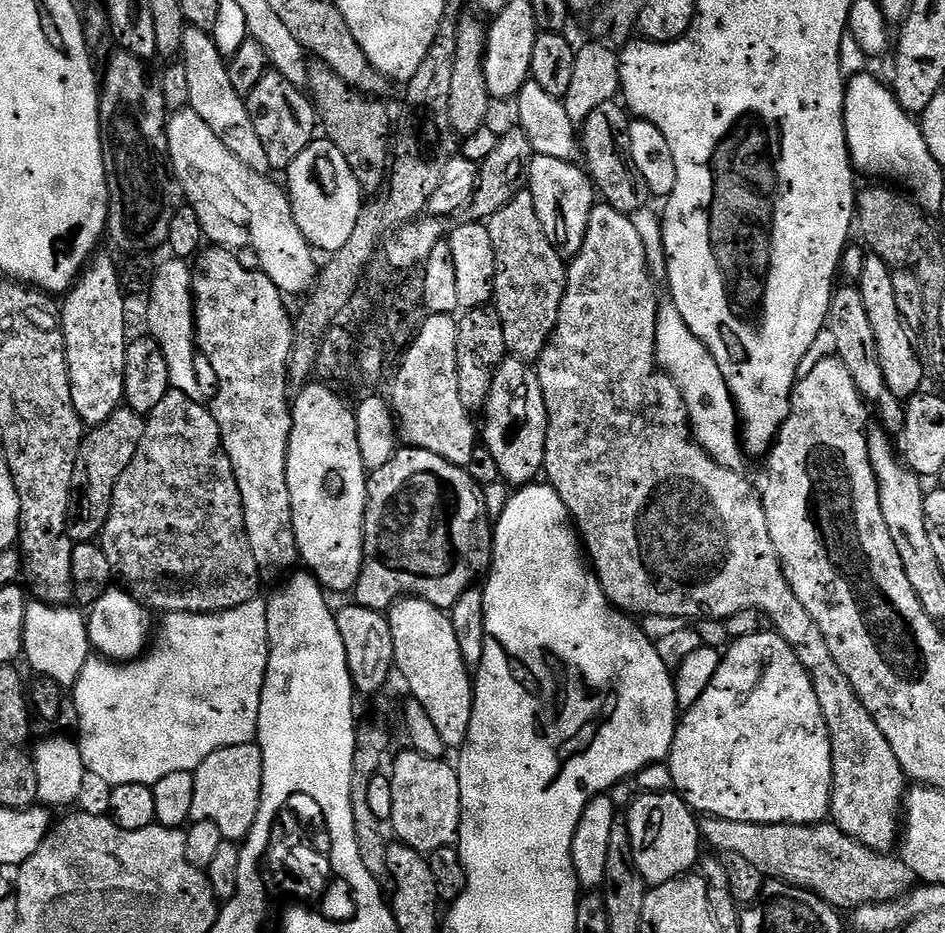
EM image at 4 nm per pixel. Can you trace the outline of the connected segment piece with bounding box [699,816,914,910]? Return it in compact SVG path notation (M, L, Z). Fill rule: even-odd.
M709 816L699 821L703 843L717 848L720 854L742 854L768 880L780 880L795 888L812 892L837 910L855 910L864 904L881 904L907 896L914 887L914 877L910 866L899 855L875 852L831 822L819 824L755 824L754 822L730 822L719 816Z

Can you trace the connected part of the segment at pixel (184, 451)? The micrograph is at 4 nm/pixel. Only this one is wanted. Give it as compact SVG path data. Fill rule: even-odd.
M170 390L154 410L147 413L142 442L136 445L136 453L126 466L122 478L118 478L118 486L114 486L114 498L110 506L110 518L98 543L108 557L115 579L122 585L123 591L130 593L139 604L153 613L169 612L224 612L234 606L242 606L246 602L257 599L261 595L260 567L254 562L254 550L250 550L250 538L246 534L246 518L242 506L242 494L238 490L238 482L234 478L234 470L230 466L230 458L224 449L224 443L218 430L218 422L212 417L211 407L202 403L195 396Z

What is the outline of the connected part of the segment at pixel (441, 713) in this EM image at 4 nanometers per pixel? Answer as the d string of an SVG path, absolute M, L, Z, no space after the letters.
M417 596L397 600L386 615L390 634L394 634L394 668L408 683L411 699L426 706L426 714L439 730L445 749L463 748L472 717L474 676L462 658L462 650L458 650L458 634L454 634L451 615Z

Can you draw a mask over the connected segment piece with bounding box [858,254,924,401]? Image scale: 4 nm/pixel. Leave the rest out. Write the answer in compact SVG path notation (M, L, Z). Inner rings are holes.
M869 254L866 266L862 266L862 278L858 282L862 303L866 305L866 315L874 330L874 342L878 342L878 358L882 362L882 374L886 376L886 386L896 397L907 401L921 391L924 380L924 364L912 345L913 333L904 324L902 314L898 314L898 302L894 298L893 269L882 257Z

